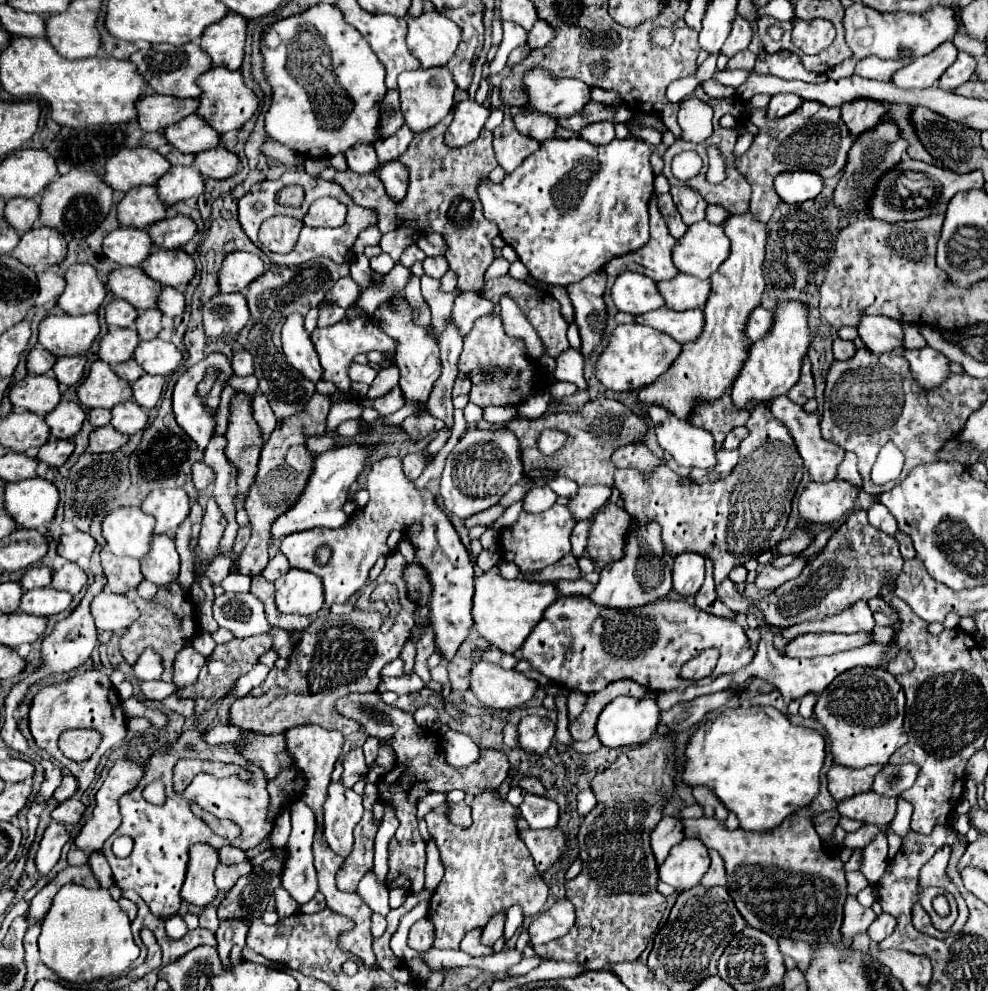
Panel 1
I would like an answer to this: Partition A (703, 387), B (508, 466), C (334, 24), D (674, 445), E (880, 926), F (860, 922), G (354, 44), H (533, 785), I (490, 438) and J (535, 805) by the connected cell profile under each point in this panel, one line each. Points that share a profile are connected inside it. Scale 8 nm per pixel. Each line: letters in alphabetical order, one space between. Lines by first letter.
A
B I
C G
D
E
F
H
J

